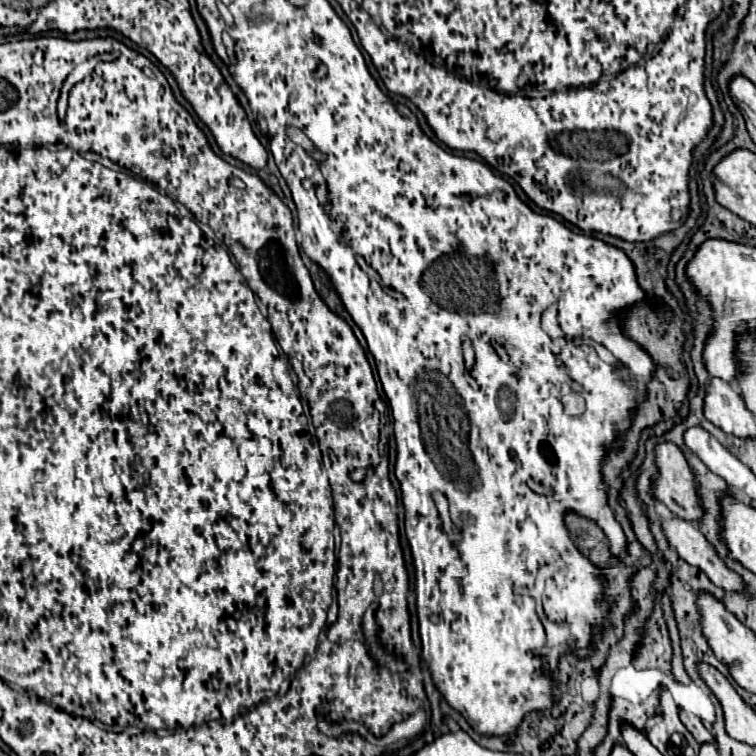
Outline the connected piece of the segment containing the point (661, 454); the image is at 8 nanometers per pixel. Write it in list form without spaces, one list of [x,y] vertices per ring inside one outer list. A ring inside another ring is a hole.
[[[658,443],[654,447],[656,469],[650,483],[650,495],[664,503],[672,513],[682,519],[698,519],[698,495],[692,481],[692,471],[684,453],[674,443]]]

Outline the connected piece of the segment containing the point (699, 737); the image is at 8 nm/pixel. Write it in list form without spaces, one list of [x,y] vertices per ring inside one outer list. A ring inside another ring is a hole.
[[[680,707],[680,721],[684,723],[684,727],[696,737],[696,741],[698,743],[710,743],[710,741],[714,741],[714,737],[712,737],[712,733],[708,733],[706,731],[706,727],[702,725],[702,721],[696,717],[696,715],[692,715],[692,713],[688,713],[688,711],[684,711],[682,707]]]

